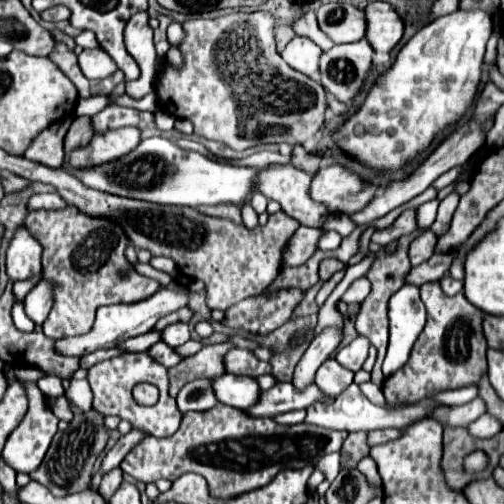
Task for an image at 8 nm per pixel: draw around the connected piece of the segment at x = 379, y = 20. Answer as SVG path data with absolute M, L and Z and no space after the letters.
M371 1L365 7L365 39L375 51L389 53L403 35L403 23L395 9L383 1Z

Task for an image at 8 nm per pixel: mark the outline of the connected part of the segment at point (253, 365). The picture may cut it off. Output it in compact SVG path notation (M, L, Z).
M231 349L231 351L227 351L223 365L225 365L225 373L235 373L235 375L259 377L259 375L271 373L271 365L267 361L259 361L247 349Z

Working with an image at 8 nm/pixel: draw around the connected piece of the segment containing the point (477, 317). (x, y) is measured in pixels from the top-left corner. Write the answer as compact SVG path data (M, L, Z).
M439 281L421 287L421 301L427 307L427 325L413 345L409 361L383 383L387 407L417 403L423 397L435 397L437 391L475 385L487 373L487 341L483 337L483 311L471 305L463 293L447 297Z

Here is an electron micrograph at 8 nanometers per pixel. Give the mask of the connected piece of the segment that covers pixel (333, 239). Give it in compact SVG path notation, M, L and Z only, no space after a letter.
M325 231L325 233L321 235L319 247L321 247L323 251L333 251L333 249L337 249L337 247L341 245L342 239L341 235L335 233L335 231Z

